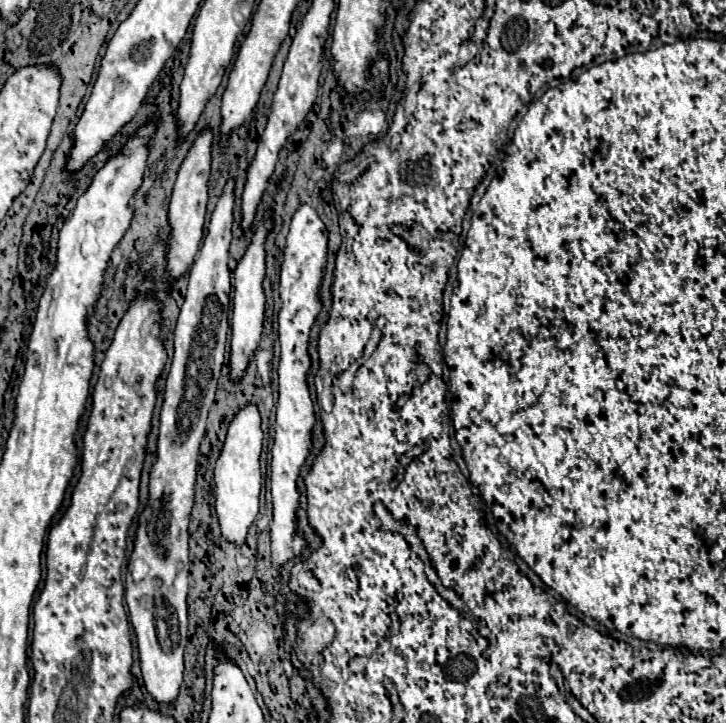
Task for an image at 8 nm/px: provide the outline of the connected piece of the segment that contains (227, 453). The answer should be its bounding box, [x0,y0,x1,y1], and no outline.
[214,404,262,544]

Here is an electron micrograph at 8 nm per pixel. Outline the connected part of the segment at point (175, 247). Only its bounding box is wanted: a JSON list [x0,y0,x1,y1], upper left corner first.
[168,128,214,278]

